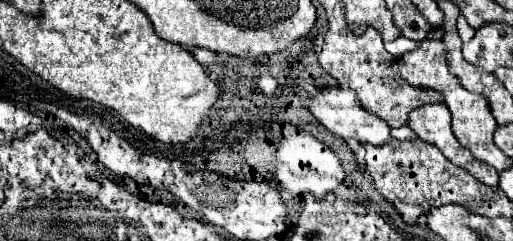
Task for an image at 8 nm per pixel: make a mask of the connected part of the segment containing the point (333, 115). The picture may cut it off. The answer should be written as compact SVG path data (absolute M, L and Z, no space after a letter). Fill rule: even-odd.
M322 87L318 97L310 97L302 101L302 107L308 109L328 131L332 131L340 139L356 139L358 143L370 143L370 145L382 145L390 139L390 127L386 123L380 123L376 115L368 115L368 111L360 111L356 103L356 93L340 87Z

